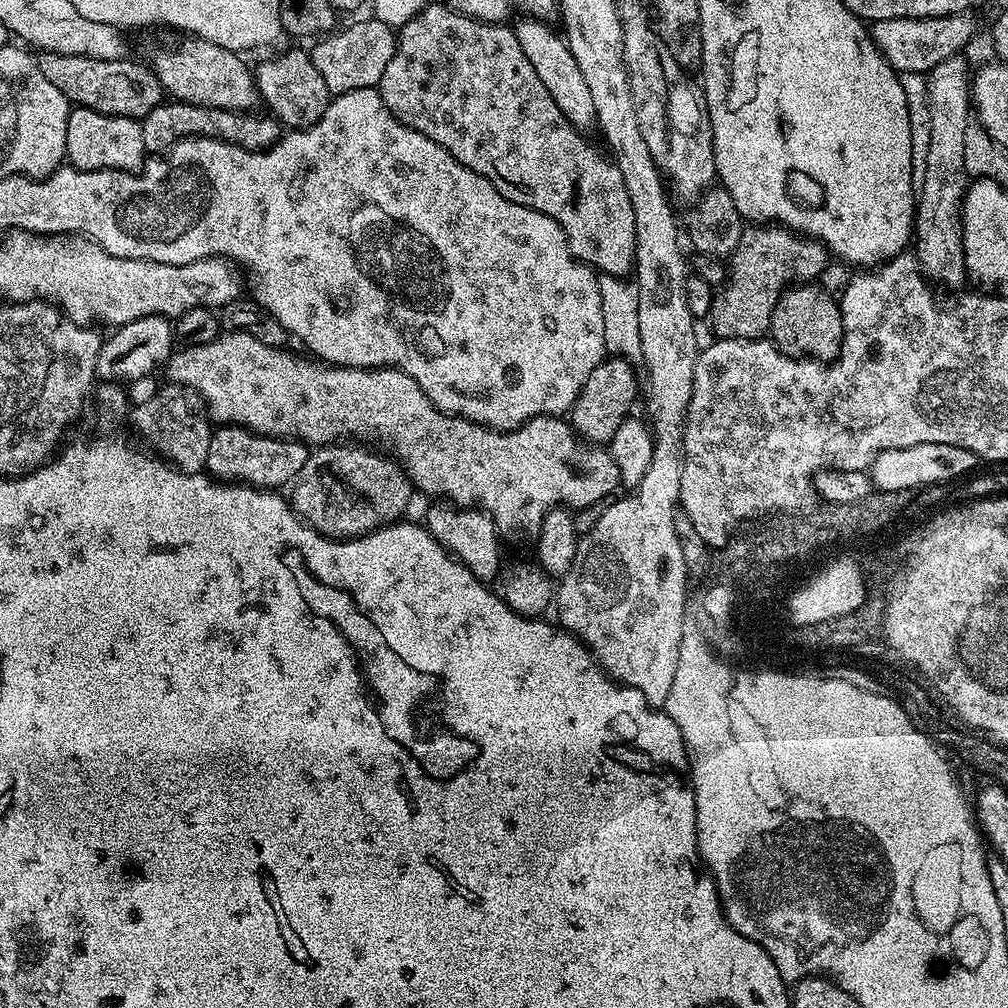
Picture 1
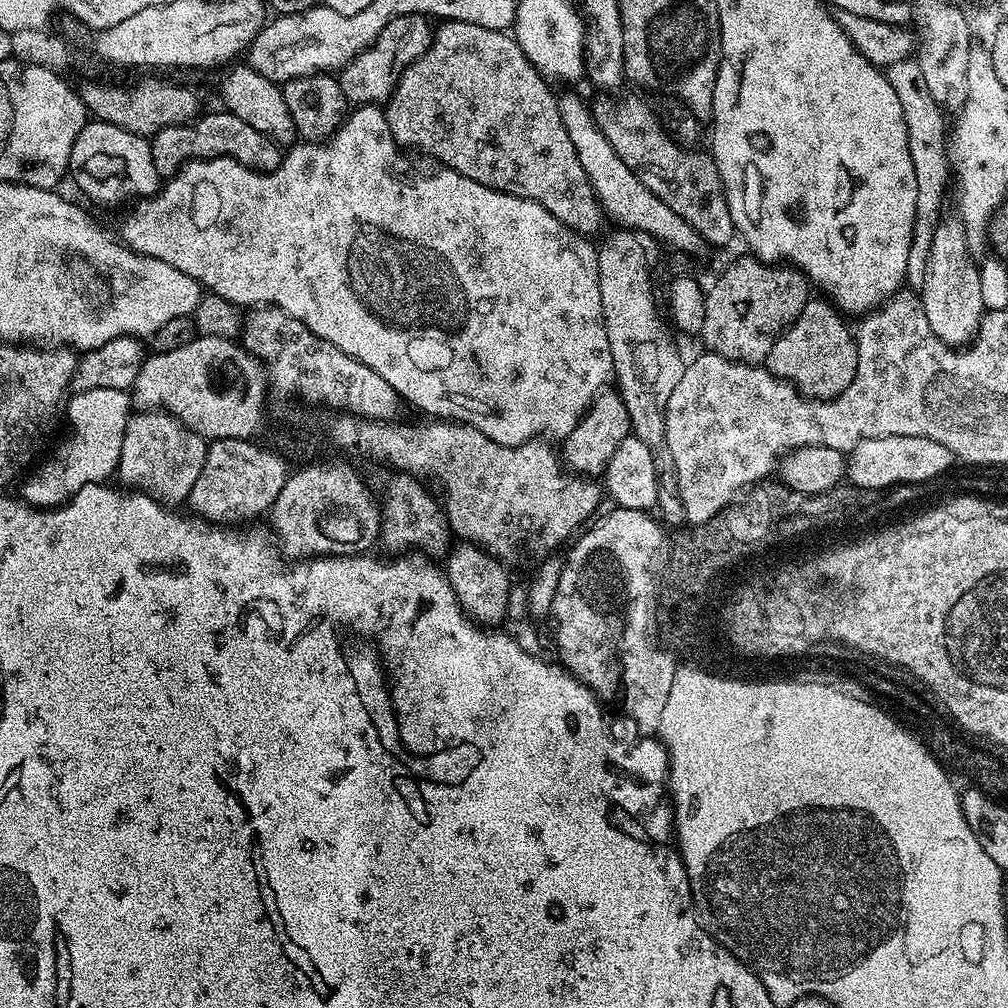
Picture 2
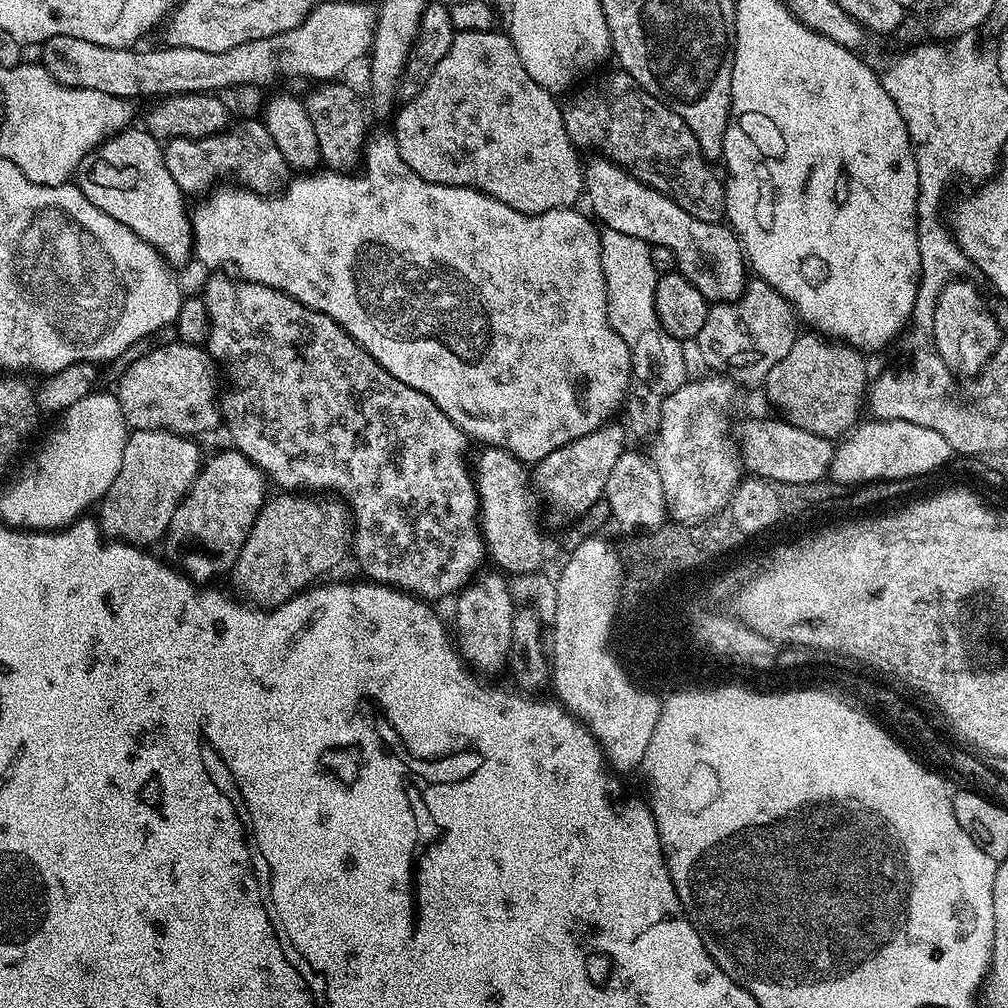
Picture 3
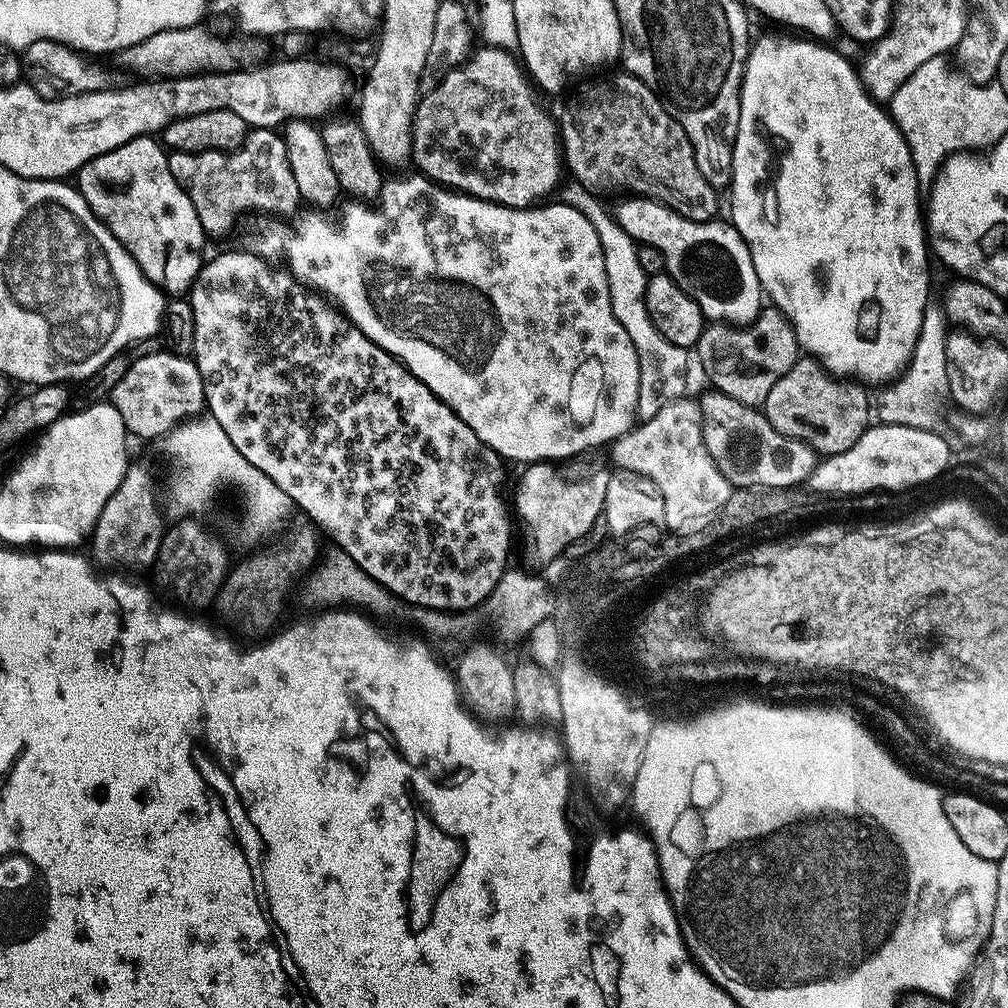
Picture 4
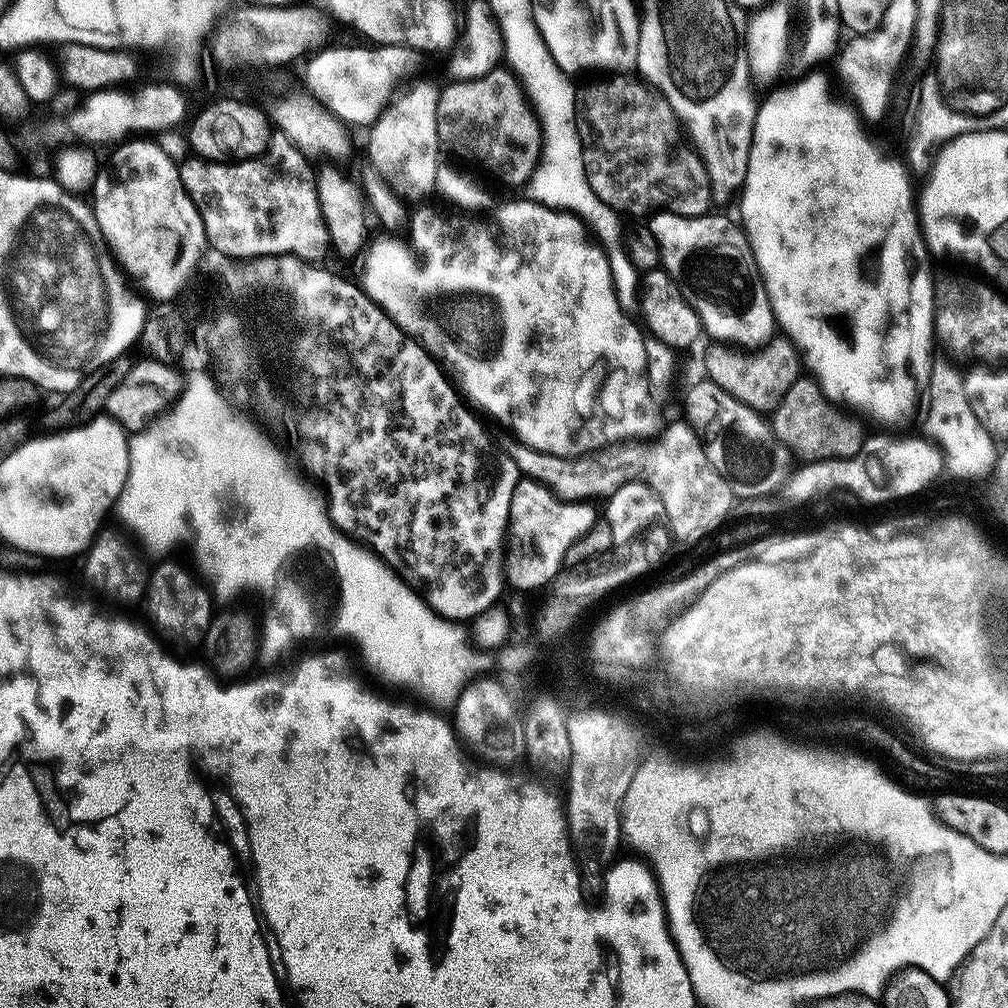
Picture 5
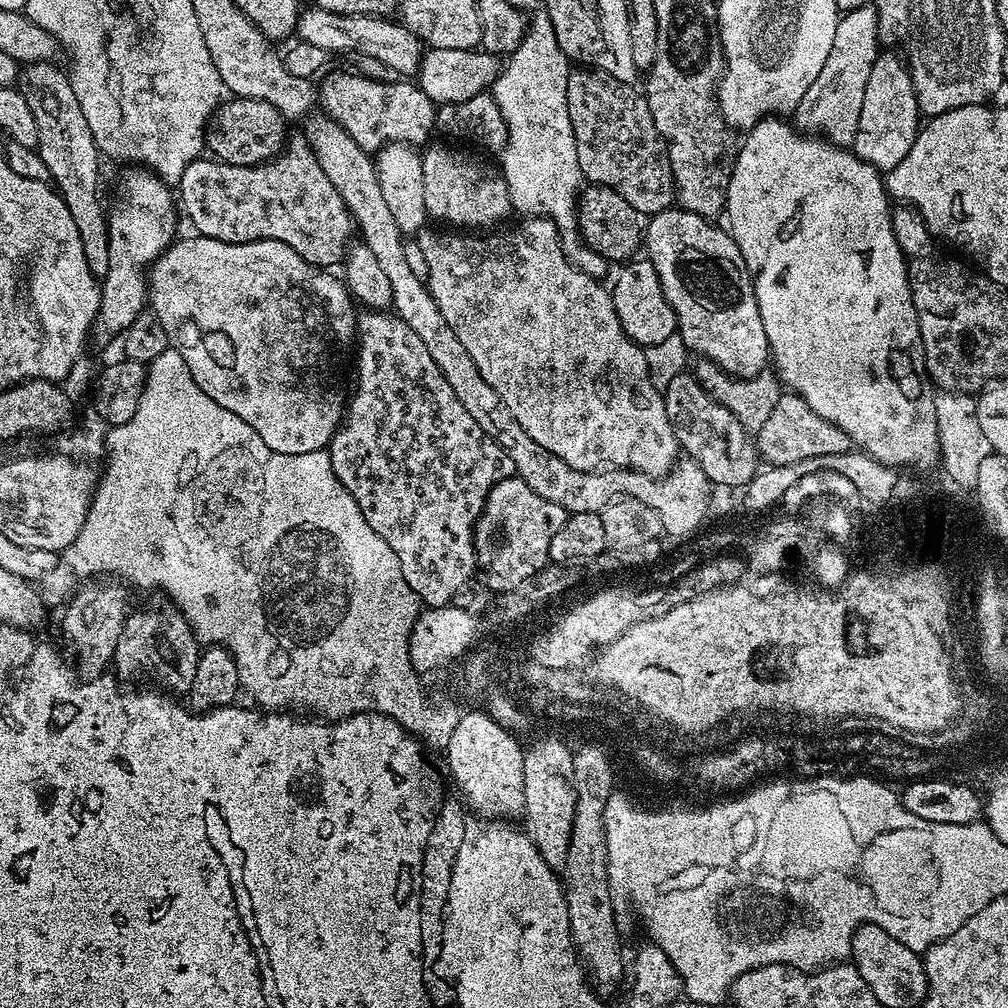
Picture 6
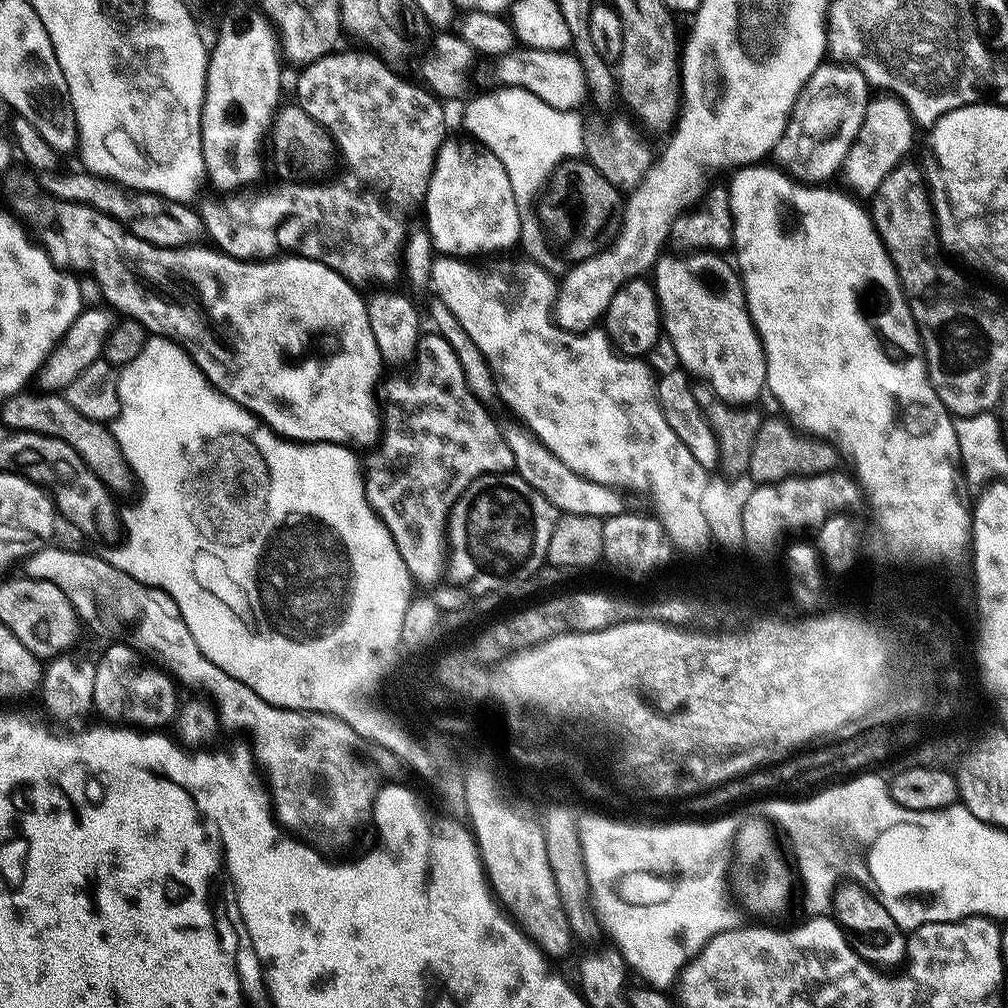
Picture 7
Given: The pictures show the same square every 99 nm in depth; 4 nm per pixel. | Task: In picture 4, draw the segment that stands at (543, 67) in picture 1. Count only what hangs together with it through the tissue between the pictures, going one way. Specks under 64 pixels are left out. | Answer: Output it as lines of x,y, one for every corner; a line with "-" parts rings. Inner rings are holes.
624,198
617,208
614,208
614,215
618,223
630,226
633,240
640,244
658,246
664,255
664,267
672,281
702,310
705,321
731,324
733,326
747,326
755,322
756,317
762,311
760,296
762,300
762,289
760,279
754,270
754,258
750,258
750,250
742,238
739,230
730,222
724,224
720,218
710,220
691,220
685,216
679,216
674,210
666,205
660,204
657,200
645,200
643,198

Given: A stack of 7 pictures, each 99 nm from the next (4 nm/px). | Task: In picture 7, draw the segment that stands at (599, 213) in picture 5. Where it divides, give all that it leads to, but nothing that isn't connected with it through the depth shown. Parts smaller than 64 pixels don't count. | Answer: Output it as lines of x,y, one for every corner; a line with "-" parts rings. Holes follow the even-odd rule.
493,87
484,90
481,96
476,96
464,108
464,128
469,137
477,144
484,145
491,150
506,166
506,174
510,174
510,186
514,186
514,198
520,211
520,240
529,257
537,261
547,261
548,236
541,217
532,213
532,207
537,207
536,195
545,191
546,185
552,179
552,173
564,163
565,160
574,160
584,156
584,120
579,111
555,109
549,103
542,101
537,95
522,88

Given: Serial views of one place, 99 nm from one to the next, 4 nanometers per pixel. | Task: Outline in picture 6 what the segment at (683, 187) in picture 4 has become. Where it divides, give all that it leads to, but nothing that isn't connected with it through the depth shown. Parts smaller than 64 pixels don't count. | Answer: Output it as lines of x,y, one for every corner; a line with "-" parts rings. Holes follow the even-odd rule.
576,66
566,78
566,102
578,150
580,174
589,185
609,188
614,190
614,194
622,194
622,198
626,198
636,212
648,218
673,207
676,186
672,183
668,146
658,134
658,126
654,126
648,97
639,87
620,82
614,75
601,69

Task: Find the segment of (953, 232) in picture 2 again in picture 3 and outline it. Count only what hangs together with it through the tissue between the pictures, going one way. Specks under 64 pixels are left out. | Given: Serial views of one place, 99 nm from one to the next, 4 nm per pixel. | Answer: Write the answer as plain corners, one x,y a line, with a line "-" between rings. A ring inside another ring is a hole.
968,278
952,280
942,290
938,306
934,310
934,322
930,326
932,338
936,342
934,351
946,362
951,372
972,378
984,371
990,358
998,350
1002,339
1002,325
995,315
984,305
978,289

